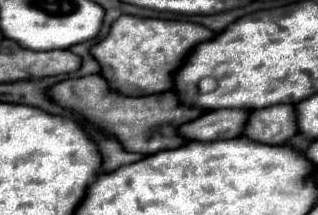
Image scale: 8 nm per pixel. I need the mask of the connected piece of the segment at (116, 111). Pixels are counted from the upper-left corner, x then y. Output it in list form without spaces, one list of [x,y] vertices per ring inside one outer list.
[[[86,75],[76,79],[64,79],[56,85],[52,85],[46,95],[76,113],[86,113],[86,119],[96,123],[102,131],[114,135],[120,145],[126,151],[150,155],[162,149],[180,147],[186,141],[176,133],[178,125],[184,125],[192,119],[196,119],[202,111],[198,109],[186,109],[178,103],[178,97],[172,91],[160,93],[160,95],[146,95],[146,97],[124,97],[120,93],[114,93],[108,89],[106,81],[100,75]]]

